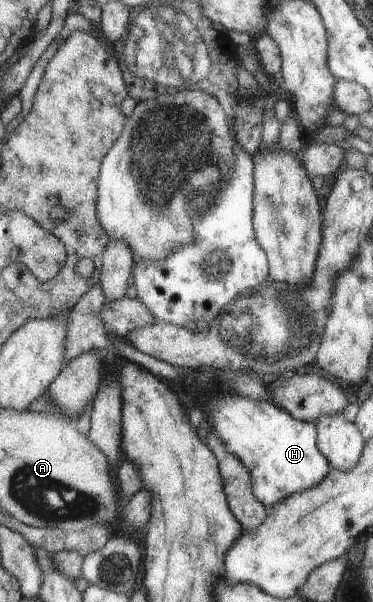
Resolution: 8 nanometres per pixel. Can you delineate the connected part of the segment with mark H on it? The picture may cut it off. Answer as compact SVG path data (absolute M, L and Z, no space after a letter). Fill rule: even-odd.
M223 389L216 394L210 394L210 397L213 400L204 409L207 411L206 420L219 434L220 440L225 443L227 449L234 453L249 470L253 482L253 494L256 501L259 501L264 508L272 507L287 499L288 496L314 487L328 475L330 466L327 464L327 458L318 450L316 441L318 430L314 423L298 421L290 413L275 407L272 403L260 403L238 397L233 393L224 392Z

